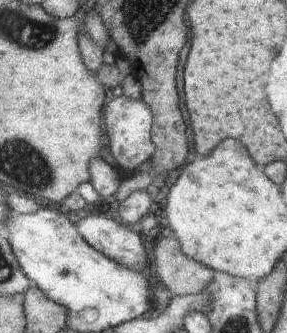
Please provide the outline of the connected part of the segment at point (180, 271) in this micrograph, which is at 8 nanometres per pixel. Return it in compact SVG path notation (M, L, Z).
M158 238L153 254L156 277L174 296L204 292L216 277L215 269L202 265L182 251L178 238Z

